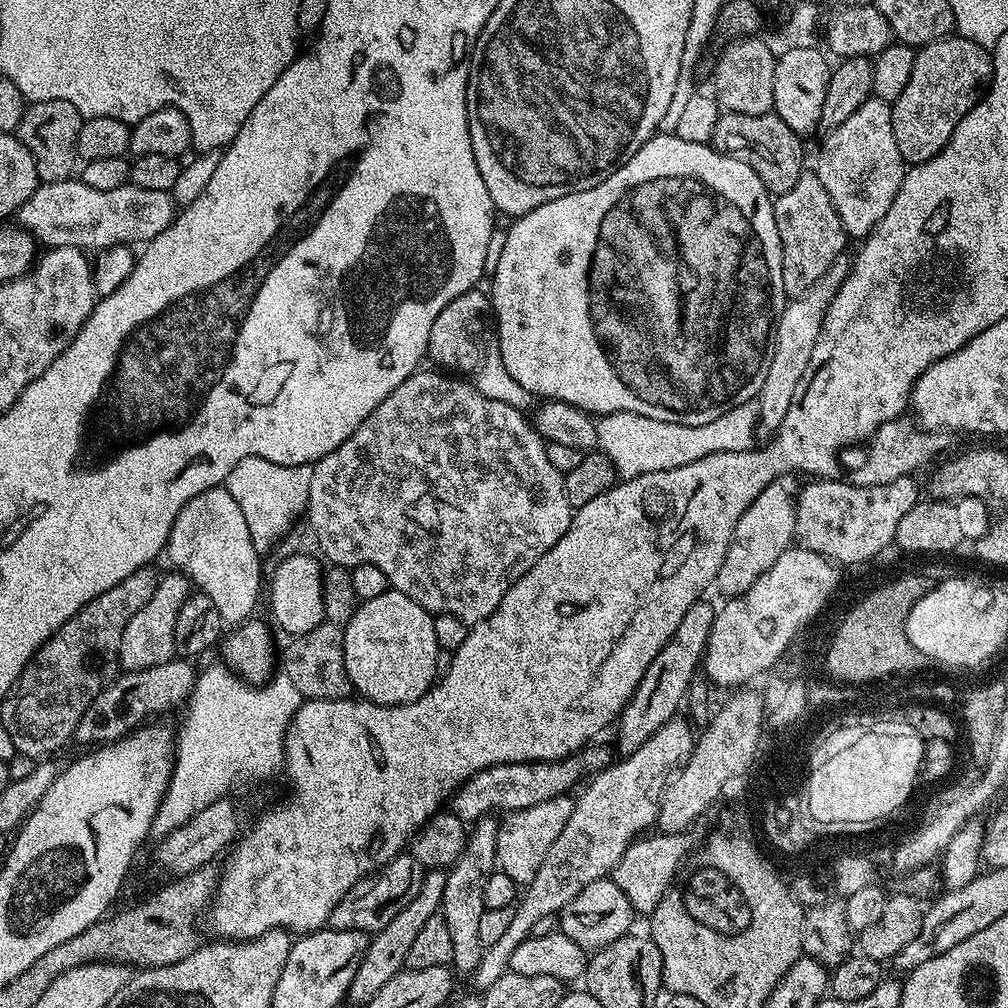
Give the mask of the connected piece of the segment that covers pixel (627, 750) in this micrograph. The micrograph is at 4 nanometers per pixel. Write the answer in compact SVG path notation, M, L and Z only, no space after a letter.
M701 598L696 601L690 610L686 610L682 622L678 622L678 630L658 650L658 658L646 666L646 674L642 674L642 682L638 682L638 690L630 698L630 702L625 706L620 714L620 719L615 725L616 744L614 748L621 757L634 754L646 738L650 738L666 722L670 722L681 711L688 695L688 688L692 681L697 679L698 669L704 659L704 651L710 638L710 630L714 626L716 608L707 604L707 599Z

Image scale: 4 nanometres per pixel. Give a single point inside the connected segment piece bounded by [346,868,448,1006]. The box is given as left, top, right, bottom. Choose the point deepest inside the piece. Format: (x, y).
(388, 949)

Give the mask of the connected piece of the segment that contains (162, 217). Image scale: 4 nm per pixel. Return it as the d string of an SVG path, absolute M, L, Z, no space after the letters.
M69 178L53 184L41 183L16 211L15 219L48 248L93 248L93 253L99 254L106 248L143 246L158 238L177 215L178 205L171 192L142 190L142 186L131 182L118 186L118 190L94 190L78 178Z

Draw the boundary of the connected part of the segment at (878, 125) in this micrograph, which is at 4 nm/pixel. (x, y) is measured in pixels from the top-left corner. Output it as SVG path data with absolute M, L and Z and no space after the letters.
M870 98L846 118L830 133L823 137L820 144L820 157L816 160L814 171L816 176L826 186L826 194L830 194L830 202L834 202L834 210L838 210L838 218L842 222L845 233L849 237L863 238L886 218L886 210L894 202L898 190L904 181L906 165L902 154L898 154L898 142L894 142L892 129L892 105L887 100Z

